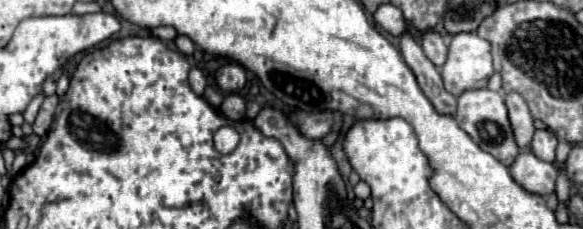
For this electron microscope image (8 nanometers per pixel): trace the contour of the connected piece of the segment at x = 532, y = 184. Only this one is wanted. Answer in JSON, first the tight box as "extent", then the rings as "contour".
{"extent":[510,150,558,194],"contour":[[[522,150],[510,166],[512,178],[528,192],[550,194],[558,176],[558,166],[536,158],[530,150]]]}

